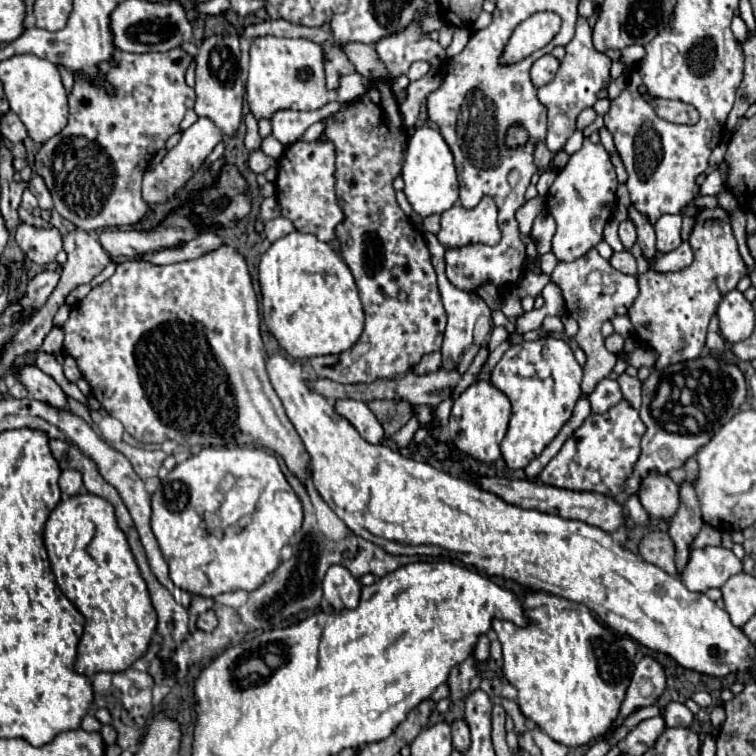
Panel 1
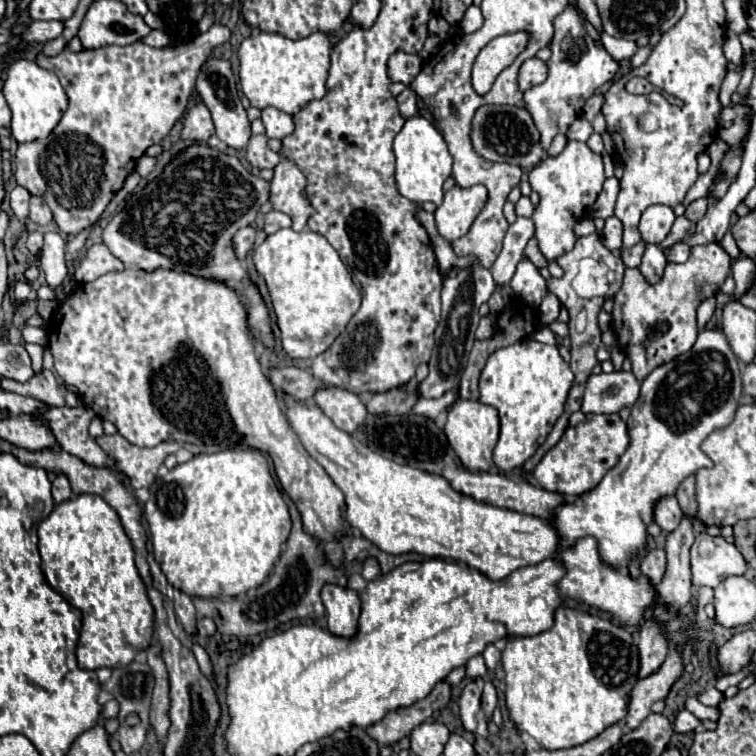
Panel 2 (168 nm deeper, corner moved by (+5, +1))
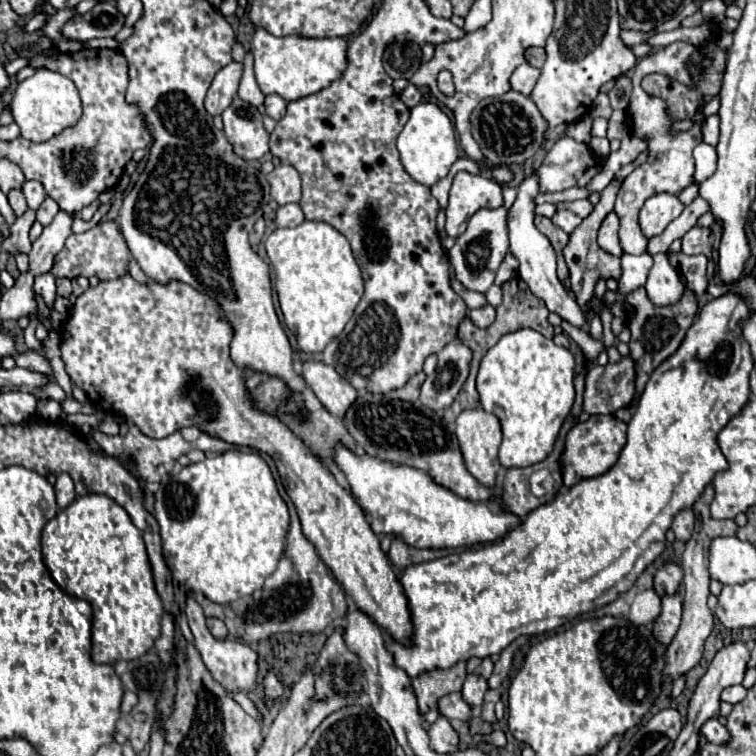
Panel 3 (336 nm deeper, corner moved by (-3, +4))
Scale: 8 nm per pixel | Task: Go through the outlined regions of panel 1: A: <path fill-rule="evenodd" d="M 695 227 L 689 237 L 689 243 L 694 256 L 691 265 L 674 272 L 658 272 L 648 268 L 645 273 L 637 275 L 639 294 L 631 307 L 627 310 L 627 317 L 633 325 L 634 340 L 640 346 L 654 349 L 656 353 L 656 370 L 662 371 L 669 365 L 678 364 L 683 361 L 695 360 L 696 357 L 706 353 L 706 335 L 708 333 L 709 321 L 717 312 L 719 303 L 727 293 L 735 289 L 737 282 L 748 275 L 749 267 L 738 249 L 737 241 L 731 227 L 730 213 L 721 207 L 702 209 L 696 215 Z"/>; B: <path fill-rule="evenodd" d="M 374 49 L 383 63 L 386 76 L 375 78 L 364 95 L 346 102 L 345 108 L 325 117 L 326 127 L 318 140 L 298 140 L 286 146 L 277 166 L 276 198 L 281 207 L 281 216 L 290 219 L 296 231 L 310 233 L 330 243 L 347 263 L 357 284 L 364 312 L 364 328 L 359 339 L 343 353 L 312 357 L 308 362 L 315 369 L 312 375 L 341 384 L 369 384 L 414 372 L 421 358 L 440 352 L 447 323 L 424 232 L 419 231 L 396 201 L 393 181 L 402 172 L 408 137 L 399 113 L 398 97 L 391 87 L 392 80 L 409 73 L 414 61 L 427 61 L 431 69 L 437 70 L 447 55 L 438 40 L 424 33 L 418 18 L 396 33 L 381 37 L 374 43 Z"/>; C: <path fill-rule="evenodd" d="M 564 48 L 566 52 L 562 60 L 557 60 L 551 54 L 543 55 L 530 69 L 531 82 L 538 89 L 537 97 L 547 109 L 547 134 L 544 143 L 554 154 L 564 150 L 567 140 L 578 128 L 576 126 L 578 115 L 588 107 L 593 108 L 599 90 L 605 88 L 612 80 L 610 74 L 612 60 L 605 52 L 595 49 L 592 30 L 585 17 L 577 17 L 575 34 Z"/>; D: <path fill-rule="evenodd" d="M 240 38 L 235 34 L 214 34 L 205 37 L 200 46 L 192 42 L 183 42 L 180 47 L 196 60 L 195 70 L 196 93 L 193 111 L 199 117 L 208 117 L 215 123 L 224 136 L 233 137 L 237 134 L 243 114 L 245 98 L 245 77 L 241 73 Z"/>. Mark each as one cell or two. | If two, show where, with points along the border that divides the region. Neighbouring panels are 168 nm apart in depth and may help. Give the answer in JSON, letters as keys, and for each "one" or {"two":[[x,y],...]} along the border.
{"A":"one","B":{"two":[[317,140],[328,141],[334,149],[333,187],[343,215],[334,227],[339,252]]},"C":{"two":[[560,60],[558,69],[552,79],[538,89]]},"D":"one"}

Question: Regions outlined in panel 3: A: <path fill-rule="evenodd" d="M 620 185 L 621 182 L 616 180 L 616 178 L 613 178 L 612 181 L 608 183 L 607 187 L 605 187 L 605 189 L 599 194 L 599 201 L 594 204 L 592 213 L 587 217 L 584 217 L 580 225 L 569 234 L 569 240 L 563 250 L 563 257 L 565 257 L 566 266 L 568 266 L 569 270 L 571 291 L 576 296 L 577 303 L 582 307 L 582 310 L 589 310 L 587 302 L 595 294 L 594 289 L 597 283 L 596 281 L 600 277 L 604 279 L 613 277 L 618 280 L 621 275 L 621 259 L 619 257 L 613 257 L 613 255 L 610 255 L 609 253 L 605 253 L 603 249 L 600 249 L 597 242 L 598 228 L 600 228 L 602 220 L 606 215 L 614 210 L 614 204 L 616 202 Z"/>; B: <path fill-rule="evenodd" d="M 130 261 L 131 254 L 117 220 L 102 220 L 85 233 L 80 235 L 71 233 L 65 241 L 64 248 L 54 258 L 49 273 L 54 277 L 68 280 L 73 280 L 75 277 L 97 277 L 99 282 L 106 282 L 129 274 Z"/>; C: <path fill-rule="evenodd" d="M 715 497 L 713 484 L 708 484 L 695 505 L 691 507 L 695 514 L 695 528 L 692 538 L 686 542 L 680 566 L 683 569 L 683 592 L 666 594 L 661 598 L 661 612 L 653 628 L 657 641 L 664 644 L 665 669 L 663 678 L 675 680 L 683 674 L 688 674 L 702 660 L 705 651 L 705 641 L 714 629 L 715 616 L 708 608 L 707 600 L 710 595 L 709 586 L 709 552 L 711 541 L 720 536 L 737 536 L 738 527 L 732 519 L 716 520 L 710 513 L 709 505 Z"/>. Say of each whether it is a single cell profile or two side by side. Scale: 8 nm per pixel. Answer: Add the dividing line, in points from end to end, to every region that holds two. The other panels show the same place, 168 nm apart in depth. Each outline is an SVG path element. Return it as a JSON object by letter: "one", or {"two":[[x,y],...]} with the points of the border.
{"A":"one","B":"one","C":{"two":[[682,593],[680,622],[666,647]]}}

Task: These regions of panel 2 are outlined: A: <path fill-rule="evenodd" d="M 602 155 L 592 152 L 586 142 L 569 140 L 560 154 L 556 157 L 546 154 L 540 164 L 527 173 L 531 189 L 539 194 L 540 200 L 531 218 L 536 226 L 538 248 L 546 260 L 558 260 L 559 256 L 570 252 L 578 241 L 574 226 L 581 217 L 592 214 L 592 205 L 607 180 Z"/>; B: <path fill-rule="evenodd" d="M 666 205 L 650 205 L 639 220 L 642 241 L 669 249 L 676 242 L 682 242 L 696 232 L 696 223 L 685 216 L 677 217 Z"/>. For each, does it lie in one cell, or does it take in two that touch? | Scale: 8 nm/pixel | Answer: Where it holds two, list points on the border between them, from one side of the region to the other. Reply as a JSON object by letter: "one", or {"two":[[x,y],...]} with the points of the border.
{"A":"one","B":{"two":[[677,217],[671,224],[667,235],[658,245]]}}

